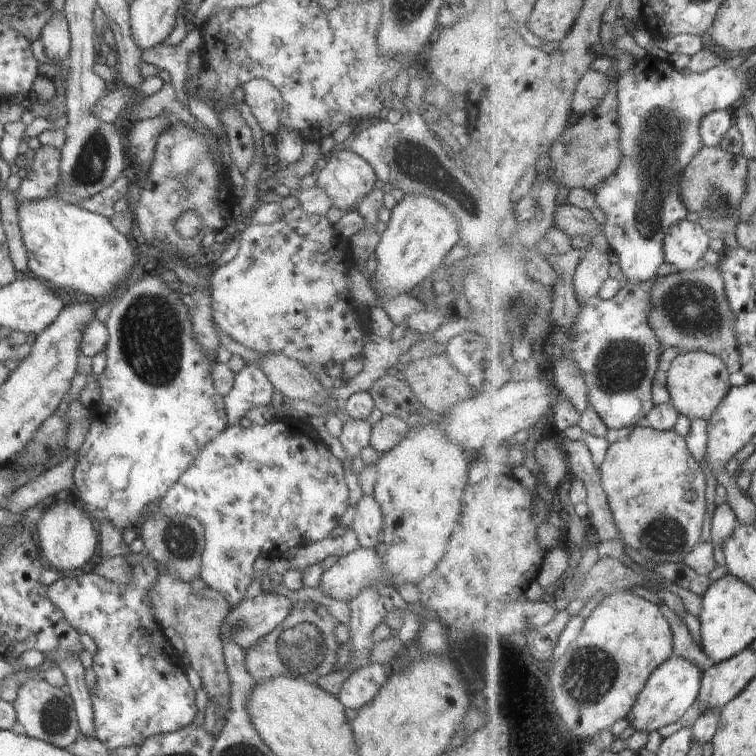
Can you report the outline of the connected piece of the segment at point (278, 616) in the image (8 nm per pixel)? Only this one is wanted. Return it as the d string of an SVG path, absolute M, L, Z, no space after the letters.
M262 592L251 599L242 597L222 621L219 636L221 640L231 638L243 652L247 651L288 616L293 604L283 596Z

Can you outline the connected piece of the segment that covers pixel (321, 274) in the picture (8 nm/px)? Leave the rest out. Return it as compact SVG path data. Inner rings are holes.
M300 209L288 210L284 212L281 220L274 224L248 224L248 227L242 233L237 234L237 238L240 239L238 254L229 262L208 271L211 308L213 310L212 318L218 324L216 328L221 328L229 338L250 350L254 350L258 355L278 353L301 362L303 365L317 364L318 366L324 366L337 363L342 366L347 360L358 359L362 356L365 336L368 336L362 328L368 328L368 324L371 324L368 316L364 314L364 311L368 311L368 306L364 306L351 297L349 270L354 264L350 260L348 251L350 240L338 234L326 215L308 214Z

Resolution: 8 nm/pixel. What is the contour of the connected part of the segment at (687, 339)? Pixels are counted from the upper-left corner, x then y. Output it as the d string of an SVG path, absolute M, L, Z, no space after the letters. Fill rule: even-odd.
M708 265L692 271L676 271L662 275L652 293L651 323L664 346L677 346L685 352L705 350L721 356L731 372L742 371L744 352L737 337L738 317L733 313L725 289L721 268Z

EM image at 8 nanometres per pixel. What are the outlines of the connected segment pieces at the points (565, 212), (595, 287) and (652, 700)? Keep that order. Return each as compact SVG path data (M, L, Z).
M569 202L557 207L555 221L556 226L567 232L572 238L582 236L582 234L592 236L598 226L590 209L583 209Z
M592 247L585 251L575 276L575 289L580 302L598 295L602 284L610 274L610 258L600 248Z
M674 655L670 661L666 661L652 678L646 683L645 690L641 692L640 700L629 714L630 725L640 731L656 732L684 719L690 708L701 696L701 688L704 684L705 672L700 672L696 662L697 656L686 660L684 657Z

